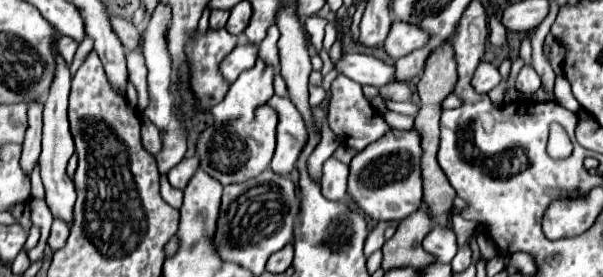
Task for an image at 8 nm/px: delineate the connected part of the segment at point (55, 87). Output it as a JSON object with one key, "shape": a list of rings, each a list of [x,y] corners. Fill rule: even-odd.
{"shape":[[[54,49],[54,59],[56,59],[56,71],[54,79],[50,85],[48,99],[44,103],[44,129],[42,129],[42,155],[40,155],[40,173],[42,173],[42,183],[46,191],[46,203],[50,207],[50,213],[54,219],[64,221],[66,225],[72,225],[72,211],[74,211],[74,201],[76,201],[76,191],[72,179],[66,175],[66,163],[74,153],[74,141],[70,137],[68,129],[68,95],[70,95],[70,65],[56,53]]]}

